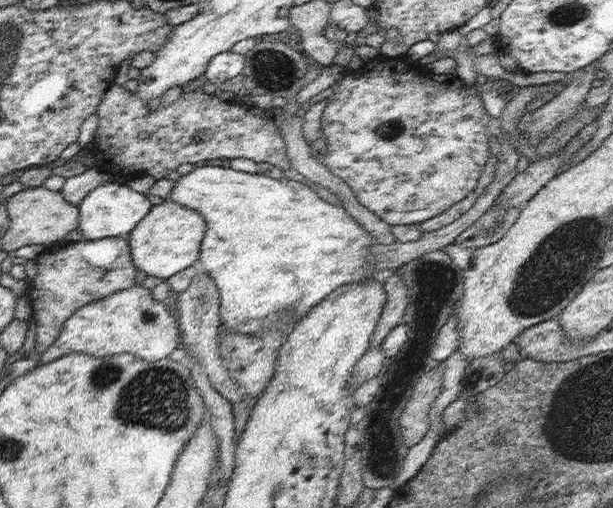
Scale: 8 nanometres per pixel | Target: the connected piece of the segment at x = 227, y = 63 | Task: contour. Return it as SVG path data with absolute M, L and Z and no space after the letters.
M231 49L215 55L210 61L205 76L208 82L218 87L226 83L232 77L243 73L245 55L236 53Z

